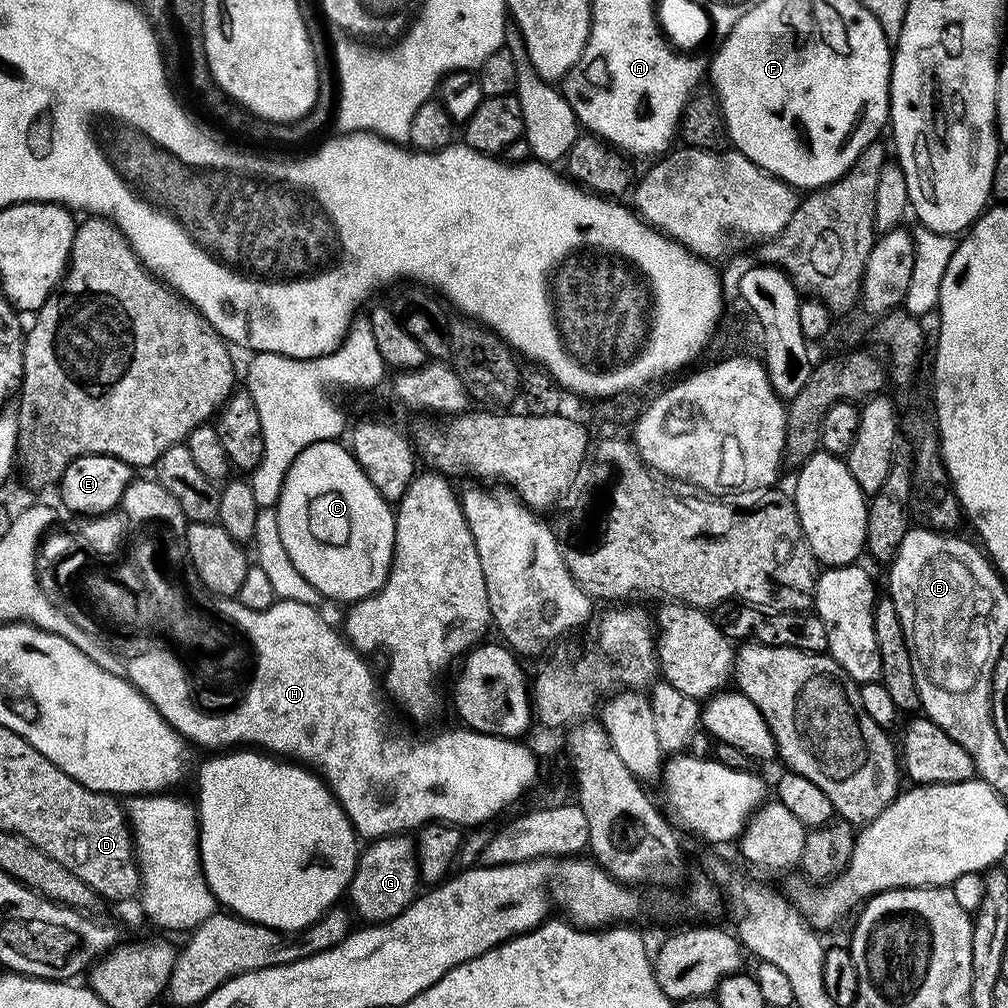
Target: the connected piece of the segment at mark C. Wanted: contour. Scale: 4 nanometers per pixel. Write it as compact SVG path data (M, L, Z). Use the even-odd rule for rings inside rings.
M320 441L302 450L289 466L289 472L285 476L284 485L281 488L281 496L276 501L275 510L277 514L278 526L281 528L282 543L286 548L286 553L290 556L290 561L298 568L298 573L314 586L314 590L320 592L321 597L332 600L348 600L355 602L365 600L368 596L375 596L380 591L380 587L386 582L388 571L392 565L392 551L394 550L394 538L396 537L396 517L389 501L383 500L378 494L378 490L364 476L360 469L360 464L356 457L352 455L347 447L344 448L340 442Z

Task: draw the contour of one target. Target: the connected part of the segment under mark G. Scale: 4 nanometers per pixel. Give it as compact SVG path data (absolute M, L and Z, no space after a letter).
M397 834L395 836L381 836L380 839L371 841L367 845L368 849L361 851L359 853L358 859L356 861L356 869L354 870L354 874L352 875L352 882L348 885L346 892L350 897L352 895L352 904L351 907L354 909L356 907L356 912L358 915L364 919L364 922L367 922L369 925L374 924L382 924L385 920L392 920L398 914L402 914L402 910L406 910L416 899L418 895L418 889L416 889L416 884L418 885L418 855L417 855L417 841L413 839L411 835L408 834Z

